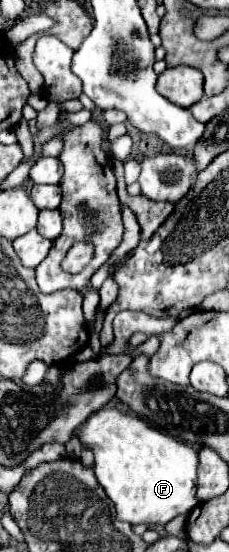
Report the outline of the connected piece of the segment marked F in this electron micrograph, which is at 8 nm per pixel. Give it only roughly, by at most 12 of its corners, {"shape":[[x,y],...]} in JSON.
{"shape":[[108,407],[80,427],[120,521],[196,507],[198,455]]}

